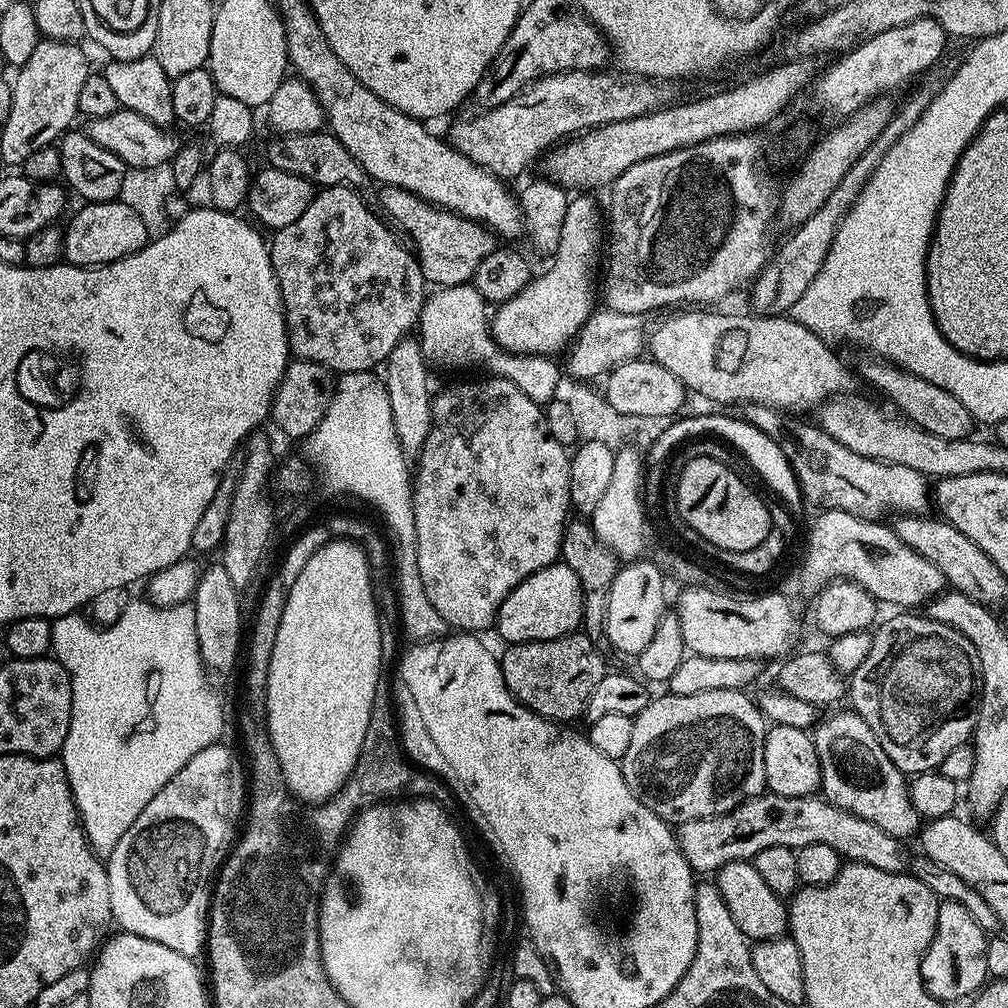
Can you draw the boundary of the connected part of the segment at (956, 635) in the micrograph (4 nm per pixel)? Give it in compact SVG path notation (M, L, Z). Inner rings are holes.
M904 610L896 615L900 616L890 617L872 632L870 654L866 654L862 666L850 673L846 696L849 701L852 699L851 711L858 713L866 726L874 730L882 750L886 750L890 762L894 762L900 772L930 772L939 769L955 747L967 745L973 739L982 690L978 650L974 650L974 642L970 642L966 634L954 630L954 626L931 620L926 614Z

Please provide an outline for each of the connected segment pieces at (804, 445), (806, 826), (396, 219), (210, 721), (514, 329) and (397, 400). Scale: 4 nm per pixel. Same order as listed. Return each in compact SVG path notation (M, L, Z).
M746 404L742 408L742 416L782 448L782 453L786 454L793 468L793 474L797 476L803 499L809 505L817 504L820 510L837 508L863 520L877 522L888 518L884 516L922 516L929 511L930 480L918 470L854 454L854 450L830 438L830 434L826 434L815 423L807 424L796 417L799 415L788 410Z
M765 791L762 796L743 800L732 812L710 818L694 818L690 822L675 825L674 831L686 862L696 874L715 874L722 866L726 866L726 862L751 861L752 857L758 854L758 850L766 850L766 846L786 846L795 850L811 844L825 844L833 848L845 861L878 866L878 870L891 872L903 872L910 864L910 855L908 856L907 850L904 849L905 841L901 837L886 834L886 830L874 826L874 822L866 822L866 818L858 818L816 794L790 798Z
M386 184L380 188L380 196L384 207L383 215L393 225L401 224L408 231L407 239L416 243L414 252L425 281L436 288L453 288L469 283L478 266L482 266L482 258L494 254L498 246L496 233L485 224L456 212L448 212L445 208L423 200L421 196L415 196L410 190Z
M147 599L132 600L120 612L120 617L109 628L92 628L92 624L86 617L76 612L68 612L64 616L57 616L52 620L52 646L51 655L60 661L60 664L68 671L72 679L72 713L70 714L70 730L66 734L66 742L62 749L62 763L64 772L68 775L68 785L72 791L72 797L76 803L76 811L80 813L80 822L84 825L84 833L88 836L88 845L92 851L101 858L107 856L118 846L122 834L134 826L134 818L146 810L150 798L198 754L198 750L206 750L206 746L217 743L224 732L224 708L216 697L216 692L208 688L209 673L204 667L204 659L198 646L198 630L194 622L194 610L191 603L179 604L173 608L157 608Z
M576 194L569 199L568 205L566 206L566 222L562 222L562 238L558 242L554 255L551 257L552 265L545 270L544 273L537 275L534 279L526 285L526 287L519 292L514 298L510 298L505 304L499 305L495 309L494 315L491 317L490 323L492 326L492 337L496 339L496 343L500 347L504 348L508 352L522 352L525 354L535 354L537 356L552 356L557 354L556 352L563 353L565 349L569 347L575 341L576 336L582 330L582 326L589 318L592 317L592 313L597 311L598 308L598 272L596 276L596 267L601 267L602 264L602 253L606 248L606 212L600 204L595 200L595 195L592 194Z
M405 338L390 350L386 367L382 372L384 388L390 398L390 414L394 414L394 428L398 430L398 442L405 457L419 457L422 446L432 429L433 389L428 389L430 365L422 354L419 339Z

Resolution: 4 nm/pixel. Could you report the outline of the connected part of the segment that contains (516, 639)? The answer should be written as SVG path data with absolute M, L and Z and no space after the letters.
M557 562L530 574L502 602L496 615L495 631L500 631L500 636L508 644L525 644L535 640L553 640L559 636L568 636L577 631L582 624L582 610L584 609L584 591L578 582L578 574L570 570L563 562Z

